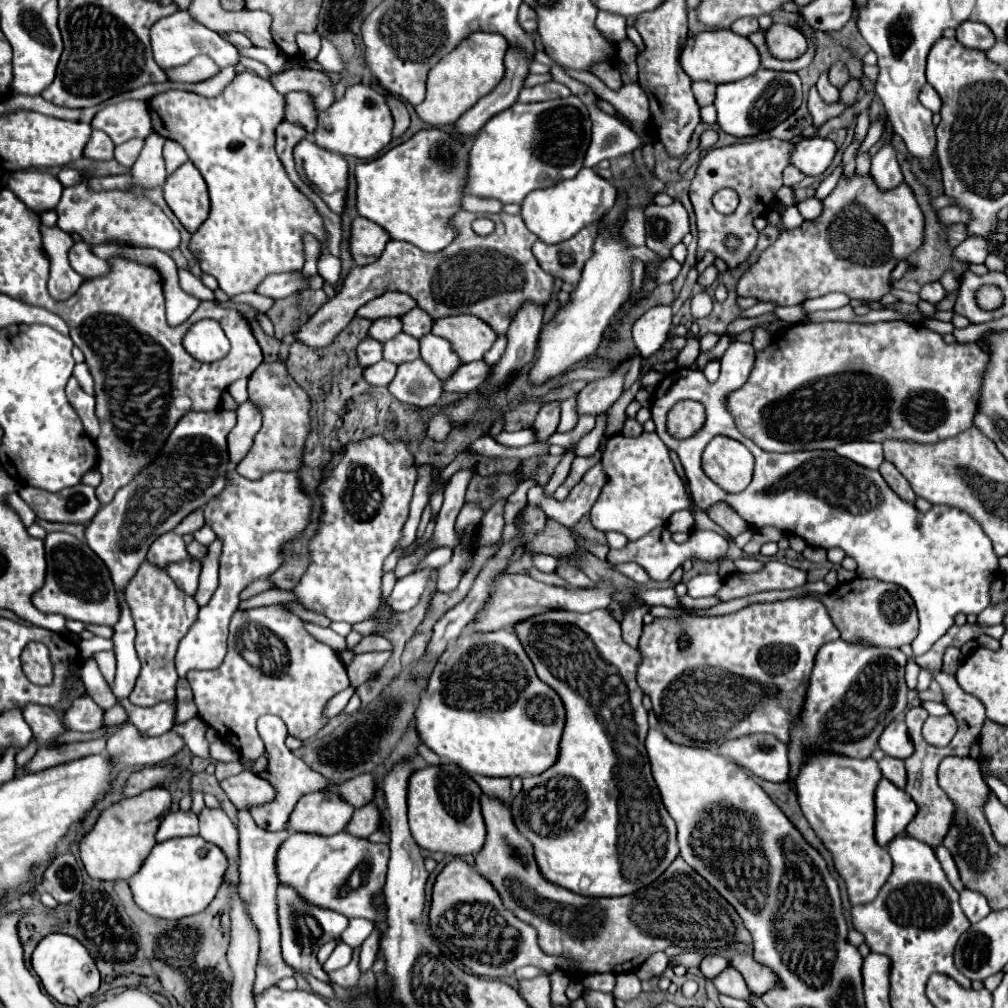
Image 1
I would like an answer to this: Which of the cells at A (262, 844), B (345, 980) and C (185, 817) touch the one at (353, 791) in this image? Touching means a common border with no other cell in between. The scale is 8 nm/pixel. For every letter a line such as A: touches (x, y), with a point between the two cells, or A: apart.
A: apart
B: apart
C: apart

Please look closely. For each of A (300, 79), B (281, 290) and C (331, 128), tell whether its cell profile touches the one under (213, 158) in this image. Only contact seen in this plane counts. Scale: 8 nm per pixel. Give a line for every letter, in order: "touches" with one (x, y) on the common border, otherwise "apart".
A: touches (274, 86)
B: touches (276, 273)
C: apart

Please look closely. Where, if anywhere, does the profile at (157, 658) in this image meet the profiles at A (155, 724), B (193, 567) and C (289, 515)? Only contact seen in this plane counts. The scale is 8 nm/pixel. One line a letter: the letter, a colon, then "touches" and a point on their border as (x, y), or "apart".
A: touches (148, 706)
B: touches (176, 584)
C: touches (180, 640)

